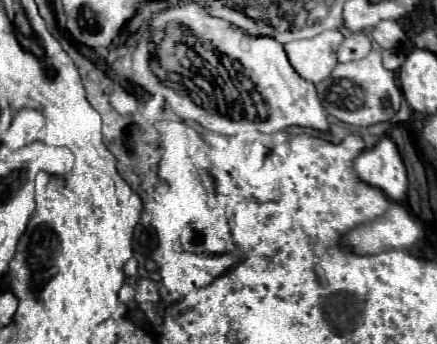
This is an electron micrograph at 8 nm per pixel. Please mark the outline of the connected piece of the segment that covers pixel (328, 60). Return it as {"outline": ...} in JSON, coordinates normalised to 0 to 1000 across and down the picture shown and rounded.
{"outline":[[[751,87],[714,116],[673,116],[650,128],[668,198],[705,238],[737,238],[764,203],[769,140],[787,122],[778,87]]]}

